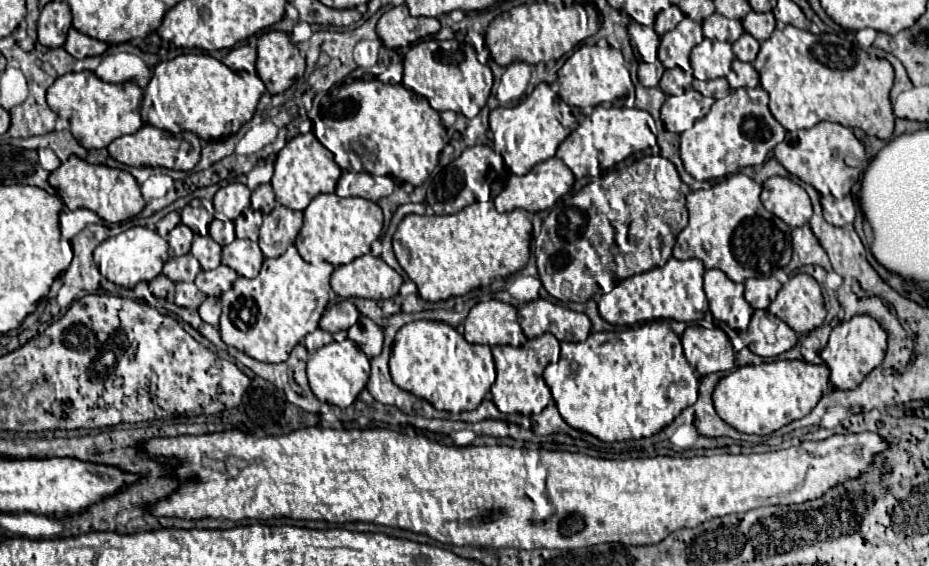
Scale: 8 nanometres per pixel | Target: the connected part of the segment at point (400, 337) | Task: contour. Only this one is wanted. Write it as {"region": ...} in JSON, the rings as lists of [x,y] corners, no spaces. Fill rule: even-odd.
{"region":[[[414,321],[396,333],[390,375],[400,389],[450,413],[476,409],[496,379],[490,347],[470,345],[454,327],[440,321]]]}

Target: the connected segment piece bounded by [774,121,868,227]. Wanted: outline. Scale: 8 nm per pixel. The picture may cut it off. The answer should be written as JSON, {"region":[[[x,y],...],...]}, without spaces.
{"region":[[[822,121],[812,129],[787,132],[786,139],[774,149],[774,157],[790,175],[812,185],[820,193],[823,216],[828,223],[837,227],[853,224],[857,206],[851,191],[864,175],[868,159],[864,153],[864,145],[848,127]]]}

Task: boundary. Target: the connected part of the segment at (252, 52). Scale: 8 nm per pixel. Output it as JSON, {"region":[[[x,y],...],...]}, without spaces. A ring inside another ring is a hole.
{"region":[[[240,45],[230,49],[230,53],[224,59],[224,65],[228,65],[234,71],[248,71],[248,73],[256,73],[256,49],[250,45]]]}

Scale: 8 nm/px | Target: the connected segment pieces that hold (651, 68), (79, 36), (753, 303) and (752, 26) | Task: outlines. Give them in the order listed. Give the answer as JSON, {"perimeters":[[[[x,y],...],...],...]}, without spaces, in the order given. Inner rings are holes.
{"perimeters":[[[[659,60],[653,64],[641,62],[638,66],[638,79],[640,79],[640,83],[646,85],[646,87],[656,87],[664,71],[665,68]]],[[[74,27],[68,31],[68,39],[66,39],[66,45],[64,49],[76,57],[76,59],[86,59],[86,57],[96,57],[96,55],[102,55],[108,45],[102,43],[102,41],[96,41],[80,31],[76,31]]],[[[773,276],[749,278],[744,291],[744,299],[752,309],[768,309],[768,305],[776,298],[782,284]]],[[[750,11],[744,19],[742,19],[742,25],[744,29],[758,41],[764,41],[770,37],[770,33],[774,31],[776,27],[776,21],[774,21],[774,15],[768,11],[768,13],[754,13]]]]}

